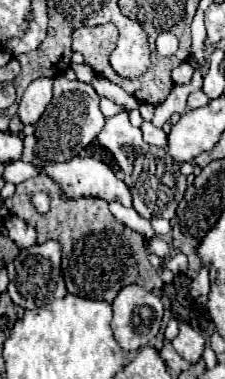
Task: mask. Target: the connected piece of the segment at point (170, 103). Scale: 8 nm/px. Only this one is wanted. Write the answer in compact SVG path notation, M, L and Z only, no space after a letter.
M189 55L187 61L189 61L189 63L193 65L193 69L195 69L193 81L187 83L187 85L175 85L173 91L169 93L169 97L167 97L161 105L155 107L155 117L153 117L153 125L155 125L155 127L163 127L163 123L169 121L169 117L171 117L173 113L183 113L183 111L187 111L187 97L189 97L189 93L201 89L201 75L197 73L197 71L199 71L199 63L195 61L193 55Z

